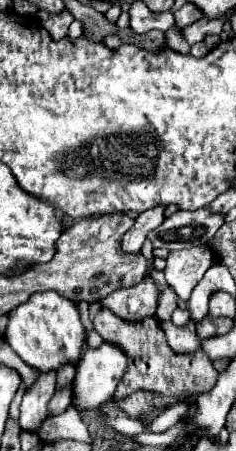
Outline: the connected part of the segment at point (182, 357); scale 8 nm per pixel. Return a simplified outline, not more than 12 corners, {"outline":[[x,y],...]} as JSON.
{"outline":[[103,307],[93,325],[131,355],[115,391],[155,391],[155,407],[211,391],[201,349],[175,353],[155,317]]}

